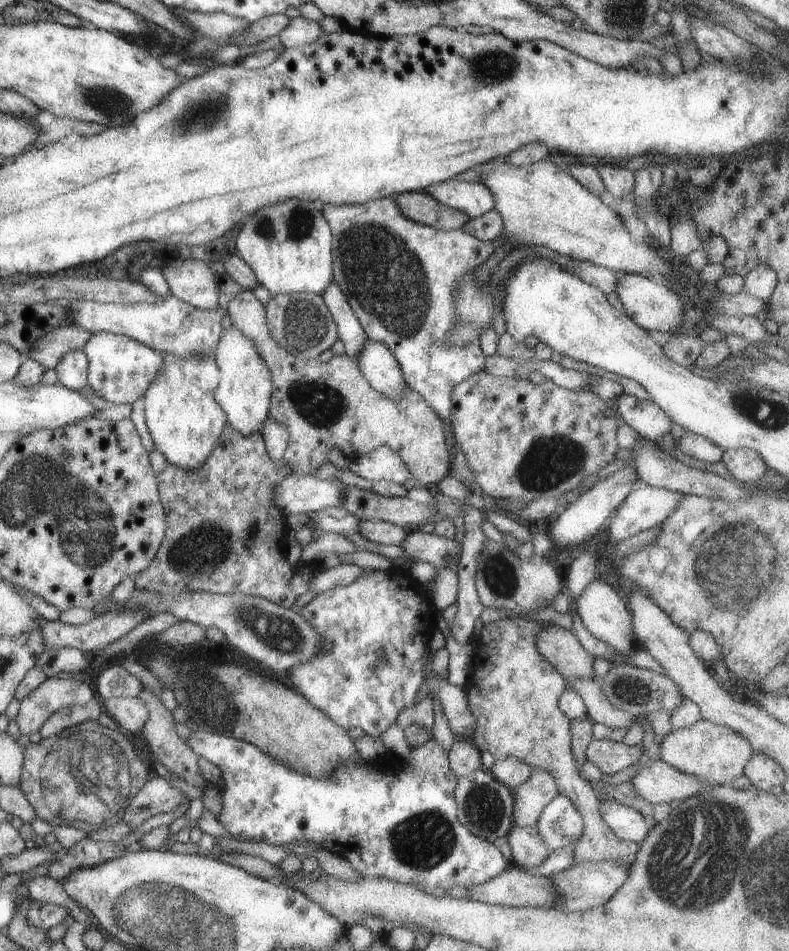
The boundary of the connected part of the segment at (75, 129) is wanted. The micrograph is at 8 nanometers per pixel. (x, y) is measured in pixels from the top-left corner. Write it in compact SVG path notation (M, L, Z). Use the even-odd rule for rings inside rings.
M58 118L49 126L42 127L42 134L38 136L35 148L44 148L48 144L52 144L75 134L76 136L91 137L100 134L107 127L98 124L98 122L86 122L71 118Z

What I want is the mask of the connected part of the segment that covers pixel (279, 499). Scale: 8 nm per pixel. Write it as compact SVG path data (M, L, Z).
M288 475L274 488L274 504L288 514L308 514L322 508L342 507L346 500L342 480L322 480L314 475Z

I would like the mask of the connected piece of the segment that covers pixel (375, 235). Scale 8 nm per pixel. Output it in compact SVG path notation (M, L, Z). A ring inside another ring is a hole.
M379 197L378 199L369 200L364 204L351 204L351 205L334 205L330 203L317 203L320 207L322 214L326 217L328 224L331 226L332 232L332 262L334 263L333 280L336 284L342 288L342 292L346 295L354 316L358 318L358 322L362 325L366 336L369 340L379 342L386 345L394 354L394 358L398 360L398 366L402 368L402 376L406 380L406 384L412 391L418 392L420 396L437 412L438 416L446 422L446 426L450 428L448 432L453 432L452 423L450 422L452 416L452 404L450 404L450 396L452 391L460 382L468 380L470 376L478 374L480 371L484 371L484 362L486 358L482 349L480 348L480 338L478 340L470 340L470 344L446 344L446 338L450 336L450 328L454 328L454 316L456 316L456 304L454 304L454 286L458 284L458 280L462 280L462 276L466 276L468 272L472 272L474 266L482 264L490 252L494 250L495 246L491 241L483 241L475 239L470 233L462 229L454 229L451 231L442 231L432 226L426 226L426 224L418 224L412 220L408 220L406 216L402 214L402 210L398 208L394 197Z

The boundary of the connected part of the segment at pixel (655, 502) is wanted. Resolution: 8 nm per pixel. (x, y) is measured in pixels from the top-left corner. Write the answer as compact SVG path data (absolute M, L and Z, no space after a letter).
M640 483L616 510L616 516L606 523L606 538L617 544L639 532L662 524L676 506L686 498L682 492L656 488Z

